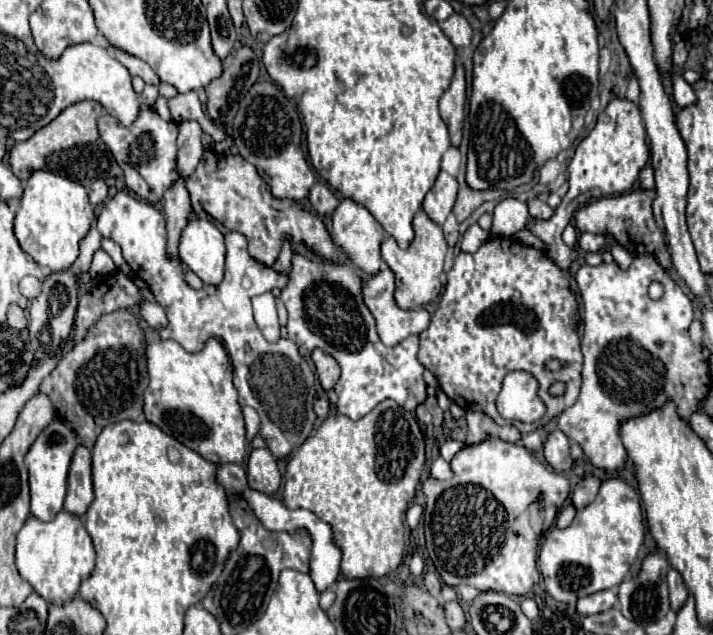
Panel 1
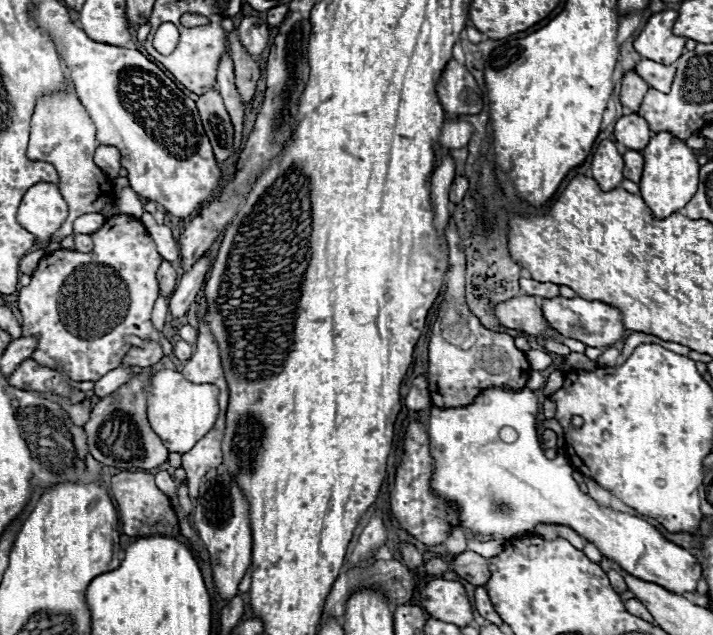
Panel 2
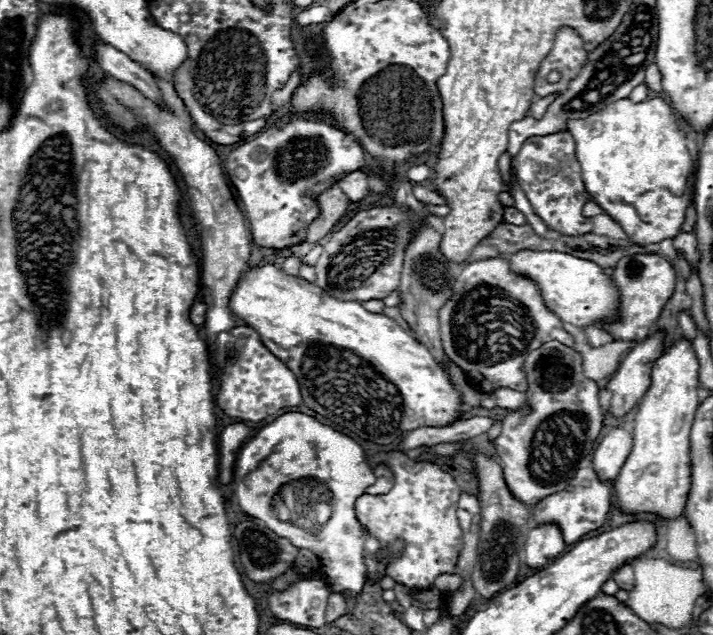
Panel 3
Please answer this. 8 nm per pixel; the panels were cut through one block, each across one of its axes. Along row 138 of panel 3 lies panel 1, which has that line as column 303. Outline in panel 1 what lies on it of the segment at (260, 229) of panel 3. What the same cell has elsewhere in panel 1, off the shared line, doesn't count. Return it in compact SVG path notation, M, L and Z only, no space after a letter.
M294 252L292 256L292 270L288 276L288 284L280 290L280 298L288 308L288 336L298 346L298 350L304 354L312 352L316 348L322 348L334 356L338 362L342 374L336 382L334 390L338 394L336 408L340 414L350 416L352 420L360 420L366 416L376 404L384 402L386 398L396 400L404 410L416 410L418 404L426 400L426 382L422 378L424 366L418 362L418 336L410 336L396 344L394 348L388 348L380 342L376 332L374 316L368 314L368 308L362 298L362 276L352 264L332 264L318 256L306 256L300 252Z

